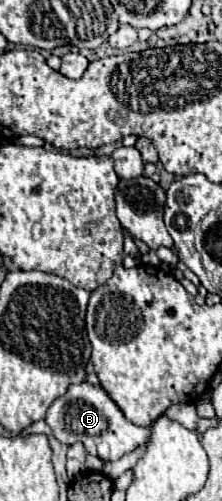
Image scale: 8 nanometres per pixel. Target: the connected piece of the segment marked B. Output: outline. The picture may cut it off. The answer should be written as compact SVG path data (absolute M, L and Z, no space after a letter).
M81 382L81 384L69 386L65 396L57 398L49 406L45 422L49 424L53 436L61 444L71 446L73 442L81 442L85 446L87 454L97 456L103 462L117 460L123 454L133 452L149 436L149 426L147 428L139 428L139 426L131 424L125 418L125 414L121 412L121 408L109 398L107 390L103 386L93 386L89 382Z

